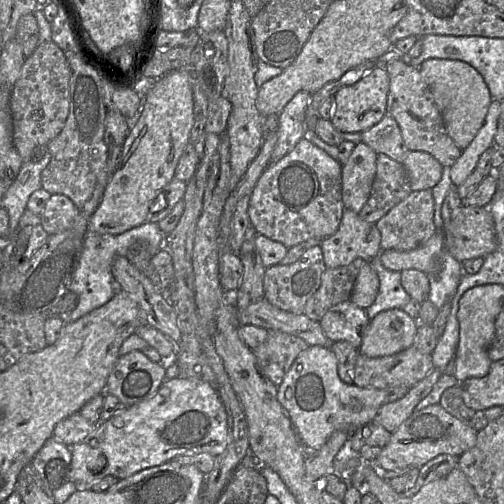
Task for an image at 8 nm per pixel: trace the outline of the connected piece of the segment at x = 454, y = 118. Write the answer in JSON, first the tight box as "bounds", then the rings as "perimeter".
{"bounds":[419,58,492,151],"perimeter":[[[430,58],[419,68],[439,109],[446,131],[463,151],[482,127],[492,96],[481,74],[470,64],[460,60]]]}

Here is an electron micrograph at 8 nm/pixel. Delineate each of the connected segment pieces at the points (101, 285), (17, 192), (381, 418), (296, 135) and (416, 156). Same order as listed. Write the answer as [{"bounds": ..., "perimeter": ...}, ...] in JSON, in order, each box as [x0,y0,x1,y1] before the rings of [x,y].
[{"bounds":[61,222,165,323],"perimeter":[[[145,222],[119,235],[98,234],[87,231],[77,267],[69,284],[69,291],[76,293],[79,300],[77,306],[71,312],[61,314],[61,319],[65,323],[75,321],[104,305],[120,290],[112,275],[112,262],[118,256],[127,257],[129,250],[136,243],[144,244],[149,254],[154,256],[165,247],[165,234],[160,230],[157,222]]]},{"bounds":[1,150,50,234],"perimeter":[[[49,150],[39,161],[26,161],[13,183],[6,190],[1,205],[8,211],[9,228],[13,234],[19,221],[26,210],[26,205],[30,195],[42,188],[42,171],[50,161]]]},{"bounds":[373,368,442,433],"perimeter":[[[433,368],[403,398],[382,406],[373,422],[391,433],[395,432],[414,412],[417,404],[431,392],[441,375],[442,372],[439,369]]]},{"bounds":[270,92,312,163],"perimeter":[[[298,92],[279,114],[277,142],[273,149],[270,163],[279,161],[291,152],[297,143],[308,133],[307,107],[312,94]]]},{"bounds":[401,150,444,191],"perimeter":[[[409,150],[401,163],[412,191],[432,189],[442,178],[444,166],[427,152]]]}]

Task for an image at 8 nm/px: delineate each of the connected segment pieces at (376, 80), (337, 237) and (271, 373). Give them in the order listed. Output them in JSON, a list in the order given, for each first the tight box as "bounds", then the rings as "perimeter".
[{"bounds":[331,65,390,135],"perimeter":[[[376,65],[367,72],[359,81],[350,86],[342,87],[334,95],[334,114],[331,119],[333,126],[345,135],[362,133],[371,128],[387,114],[387,99],[390,79],[384,65]]]},{"bounds":[320,209,381,268],"perimeter":[[[345,209],[337,231],[323,239],[320,246],[327,268],[346,266],[357,258],[370,261],[381,249],[381,233],[375,223],[366,222],[357,212]]]},{"bounds":[253,330,309,386],"perimeter":[[[269,330],[267,339],[253,352],[264,373],[279,386],[297,357],[309,346],[300,337],[279,330]]]}]

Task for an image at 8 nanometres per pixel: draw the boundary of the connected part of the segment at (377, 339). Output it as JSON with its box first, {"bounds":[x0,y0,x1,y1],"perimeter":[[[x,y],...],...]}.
{"bounds":[359,308,419,357],"perimeter":[[[401,308],[383,311],[370,321],[359,353],[368,357],[397,354],[413,346],[419,324]]]}

